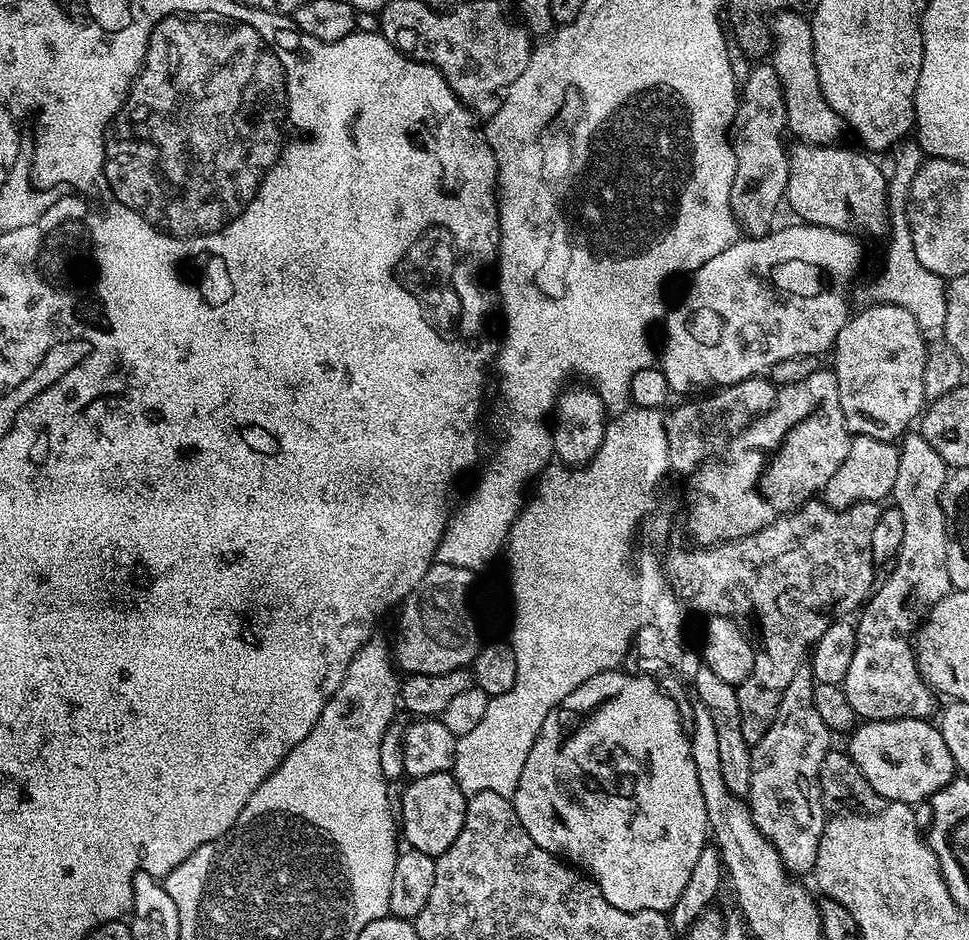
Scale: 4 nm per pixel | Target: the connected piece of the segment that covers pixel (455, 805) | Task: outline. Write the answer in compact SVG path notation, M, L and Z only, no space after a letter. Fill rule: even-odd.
M451 772L426 774L426 778L417 780L409 779L404 784L401 810L398 813L403 839L404 836L408 839L407 847L433 858L441 856L443 852L450 850L454 838L458 838L467 809L468 801L464 791Z

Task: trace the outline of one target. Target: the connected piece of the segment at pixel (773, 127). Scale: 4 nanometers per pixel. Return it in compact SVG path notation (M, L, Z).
M771 63L756 64L748 72L748 77L743 77L742 87L738 92L736 102L736 116L730 125L730 143L734 150L736 159L736 169L734 170L734 182L730 186L730 210L736 215L739 227L743 235L748 238L766 236L773 231L777 223L776 211L785 199L788 191L788 157L789 153L784 152L784 144L780 141L780 135L785 135L786 125L786 106L784 105L784 92L780 88L780 79Z

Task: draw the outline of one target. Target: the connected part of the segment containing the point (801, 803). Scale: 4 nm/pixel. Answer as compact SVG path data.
M801 674L795 676L790 685L786 686L782 701L779 702L778 712L775 714L774 724L759 742L753 745L751 784L746 797L752 820L758 826L759 832L775 846L788 872L795 876L803 876L802 874L811 873L815 869L818 842L828 821L821 800L820 774L822 759L832 746L830 744L832 733L822 722L818 710L814 708L815 685L811 675Z

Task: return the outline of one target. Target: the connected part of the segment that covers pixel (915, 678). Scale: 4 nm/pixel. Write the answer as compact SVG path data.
M909 431L898 447L898 478L894 478L891 499L905 522L904 539L891 565L892 573L885 578L884 585L882 580L859 613L854 658L842 685L857 717L865 721L922 720L937 711L937 693L929 688L916 669L914 629L933 602L953 591L950 570L946 566L948 523L940 505L940 493L944 491L950 469L942 454L938 454L919 431Z

